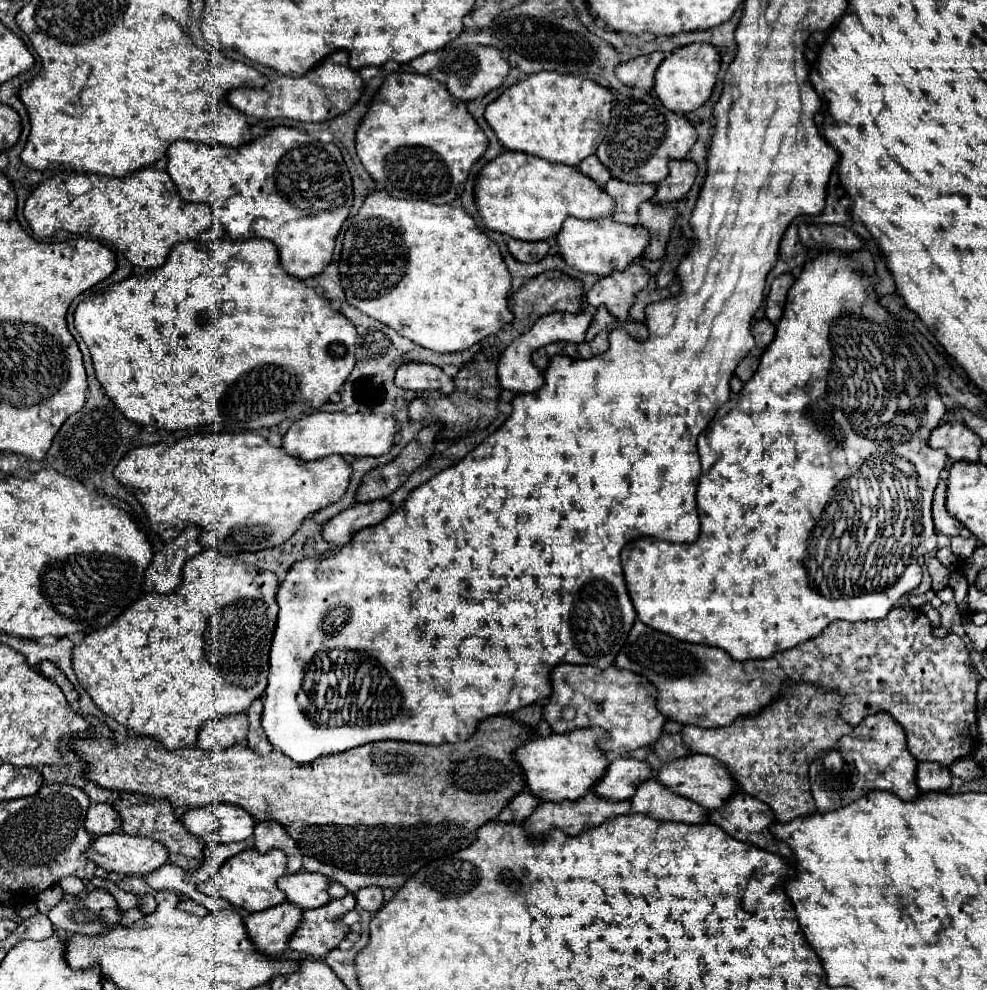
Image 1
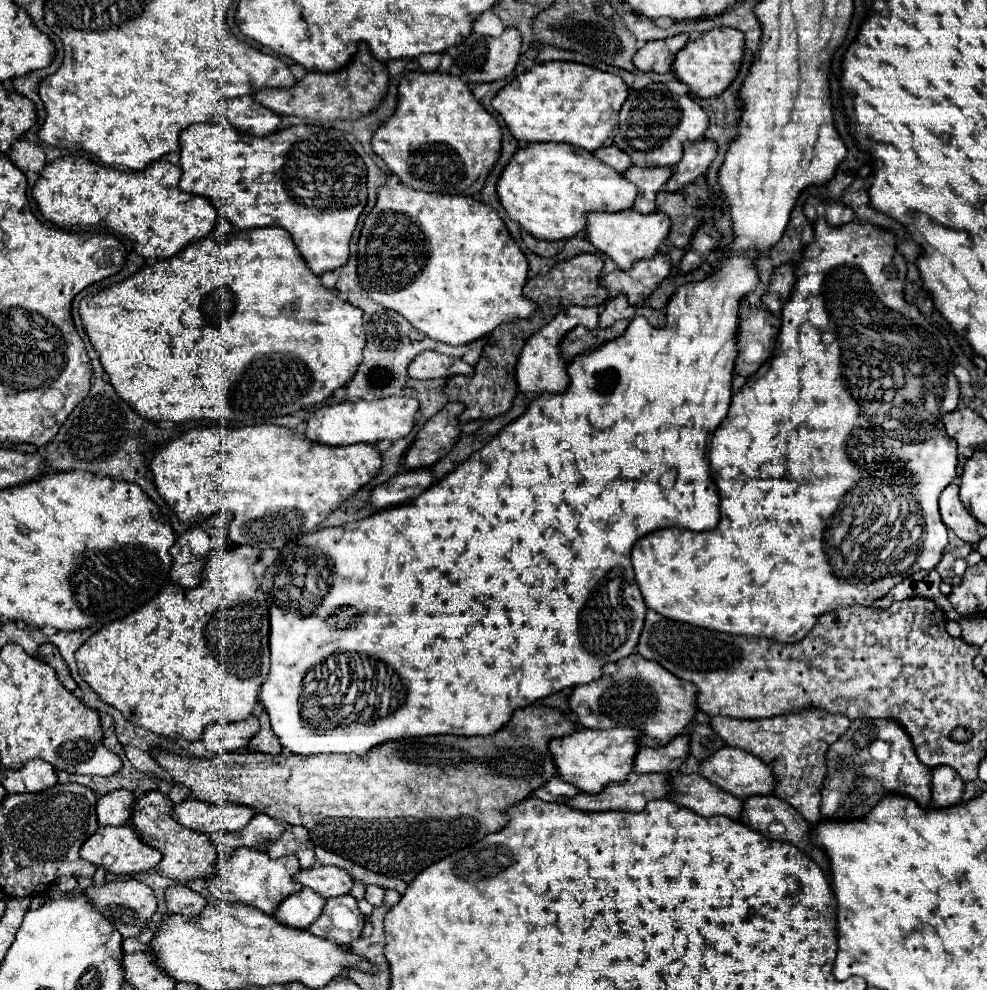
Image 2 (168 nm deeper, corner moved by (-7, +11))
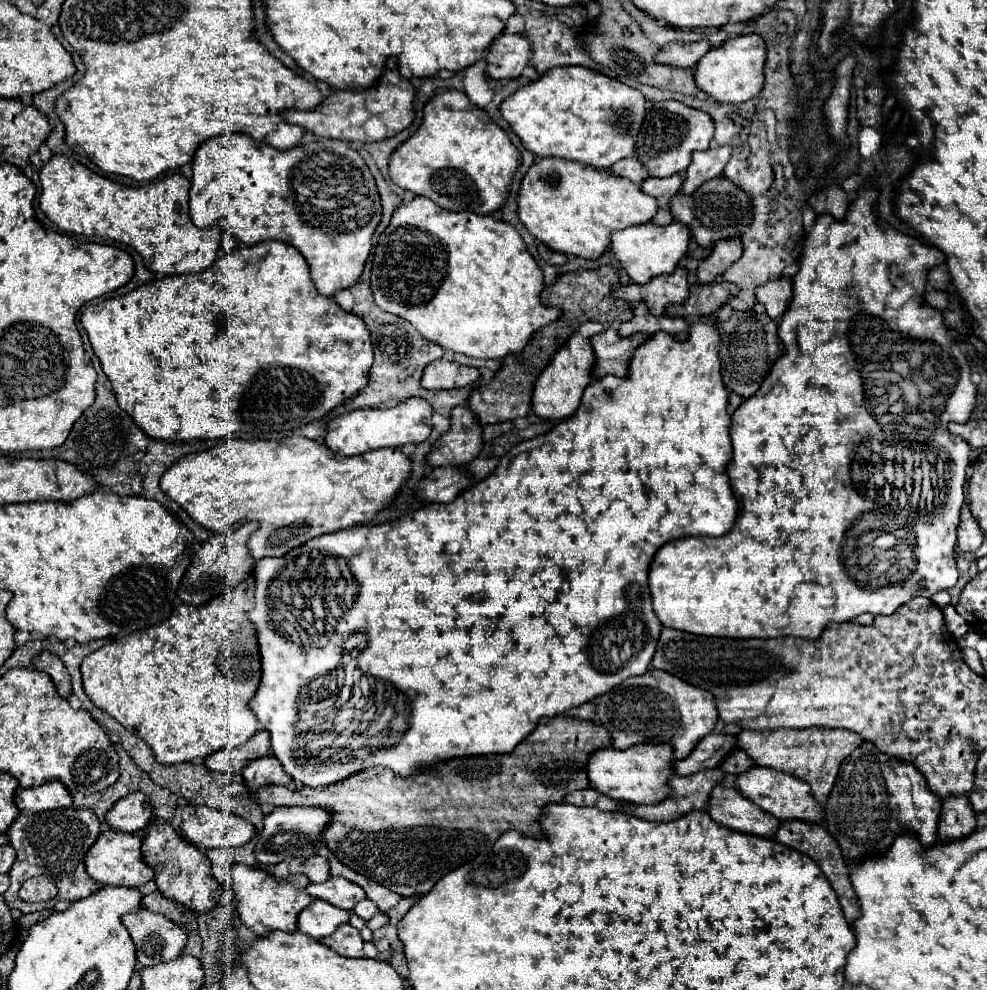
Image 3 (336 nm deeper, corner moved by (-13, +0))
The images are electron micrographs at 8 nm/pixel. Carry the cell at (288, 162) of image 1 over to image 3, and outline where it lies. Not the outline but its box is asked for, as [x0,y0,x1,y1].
[189,133,381,297]

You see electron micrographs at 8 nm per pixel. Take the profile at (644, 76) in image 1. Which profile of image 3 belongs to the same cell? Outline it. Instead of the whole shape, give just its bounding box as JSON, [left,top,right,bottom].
[655,41,711,69]

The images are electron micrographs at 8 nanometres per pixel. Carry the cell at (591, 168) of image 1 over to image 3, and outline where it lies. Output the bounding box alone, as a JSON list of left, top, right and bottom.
[611,157,647,185]

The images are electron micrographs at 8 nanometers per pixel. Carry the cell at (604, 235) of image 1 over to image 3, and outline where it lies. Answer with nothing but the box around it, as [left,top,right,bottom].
[609,221,689,285]

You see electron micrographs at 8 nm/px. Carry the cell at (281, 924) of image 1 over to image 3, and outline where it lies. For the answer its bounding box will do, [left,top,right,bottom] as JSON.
[297,901,349,939]

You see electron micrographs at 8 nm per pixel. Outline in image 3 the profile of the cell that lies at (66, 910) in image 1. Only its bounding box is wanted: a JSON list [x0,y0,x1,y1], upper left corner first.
[121,907,187,967]

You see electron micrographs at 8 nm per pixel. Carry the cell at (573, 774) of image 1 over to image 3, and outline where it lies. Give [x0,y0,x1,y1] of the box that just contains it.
[587,743,673,805]

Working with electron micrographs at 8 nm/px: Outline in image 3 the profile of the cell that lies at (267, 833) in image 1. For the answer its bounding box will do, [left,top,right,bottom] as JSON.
[271,855,329,883]

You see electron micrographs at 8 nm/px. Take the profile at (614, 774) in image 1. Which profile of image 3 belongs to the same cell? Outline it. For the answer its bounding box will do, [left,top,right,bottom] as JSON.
[673,733,735,775]

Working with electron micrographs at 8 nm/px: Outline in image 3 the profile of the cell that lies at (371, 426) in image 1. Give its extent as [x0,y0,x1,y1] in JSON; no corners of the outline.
[325,399,433,455]

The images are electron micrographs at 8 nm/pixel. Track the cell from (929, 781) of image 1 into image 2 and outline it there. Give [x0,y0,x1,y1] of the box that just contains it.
[933,766,963,808]

